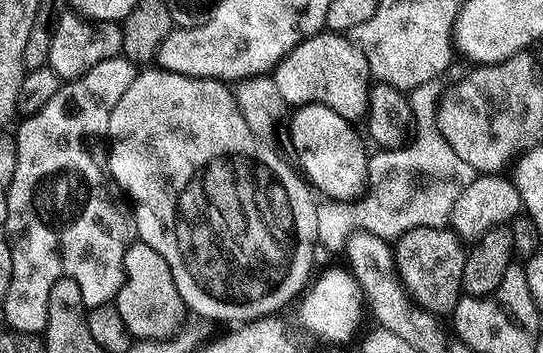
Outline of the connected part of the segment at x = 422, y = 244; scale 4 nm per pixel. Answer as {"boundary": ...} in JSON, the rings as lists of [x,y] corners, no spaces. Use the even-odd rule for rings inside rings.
{"boundary":[[[446,226],[413,228],[394,240],[393,250],[399,281],[408,295],[432,315],[450,316],[463,295],[461,273],[465,273],[467,260],[467,251],[459,236]]]}

